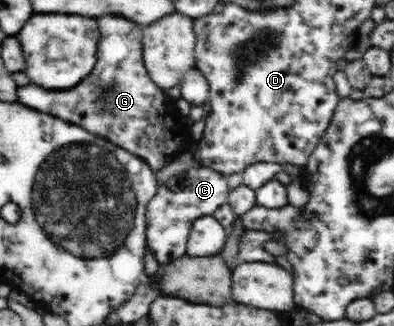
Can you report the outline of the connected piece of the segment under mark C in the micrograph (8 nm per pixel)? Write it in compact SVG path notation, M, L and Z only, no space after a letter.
M198 165L171 176L158 187L157 193L148 201L145 234L147 249L159 265L164 266L186 255L186 243L193 222L202 215L213 215L218 207L228 203L228 195L227 177Z

